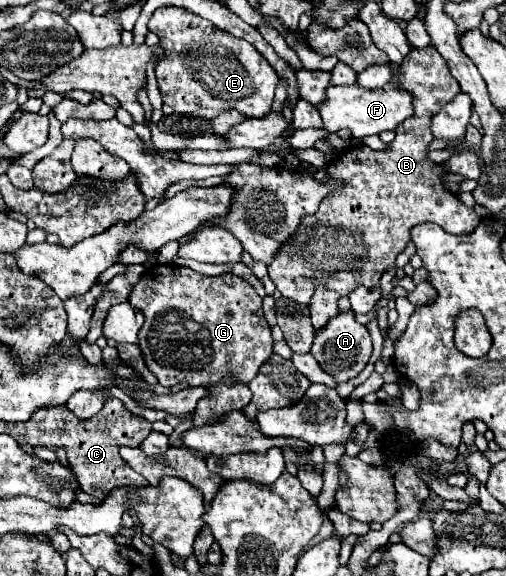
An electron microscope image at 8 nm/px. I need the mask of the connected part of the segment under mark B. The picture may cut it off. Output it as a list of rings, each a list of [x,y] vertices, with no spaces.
[[[433,45],[425,49],[411,49],[410,53],[401,63],[401,85],[413,93],[413,107],[415,113],[411,119],[403,121],[395,129],[397,137],[391,143],[387,151],[373,151],[369,147],[347,147],[337,153],[337,161],[329,165],[329,173],[341,177],[345,181],[345,189],[329,193],[321,203],[315,215],[305,217],[295,231],[295,235],[281,247],[273,263],[269,265],[269,277],[277,285],[283,297],[293,299],[301,305],[311,303],[311,293],[313,293],[313,281],[321,279],[329,289],[335,289],[339,295],[347,295],[355,285],[367,285],[373,287],[379,283],[383,271],[391,267],[397,259],[397,255],[405,249],[409,241],[409,231],[413,225],[433,221],[439,227],[443,227],[447,233],[471,233],[479,225],[479,217],[475,215],[473,209],[463,205],[457,195],[449,193],[443,187],[443,167],[435,165],[427,159],[427,145],[433,141],[431,135],[431,117],[439,113],[439,109],[451,101],[457,93],[461,93],[459,83],[451,77],[449,67],[441,55],[433,49]]]

